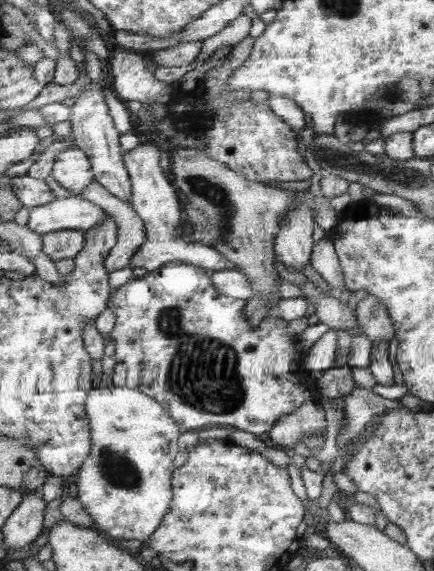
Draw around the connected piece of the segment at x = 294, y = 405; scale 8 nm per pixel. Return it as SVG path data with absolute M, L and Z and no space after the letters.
M181 261L170 262L159 270L148 272L140 279L129 281L112 294L108 302L108 309L113 311L117 317L115 328L109 334L115 346L114 360L116 361L112 374L112 384L118 387L132 387L144 391L145 394L152 395L157 402L165 406L165 410L168 410L169 414L172 414L177 424L182 427L183 432L198 431L199 428L205 428L208 424L229 425L232 429L244 430L257 437L259 434L269 432L282 418L299 410L307 401L320 399L318 384L303 367L306 353L298 349L299 339L288 328L289 322L279 317L267 317L257 325L257 328L253 328L246 314L247 303L246 300L239 300L223 294L217 285L213 284L211 271Z

